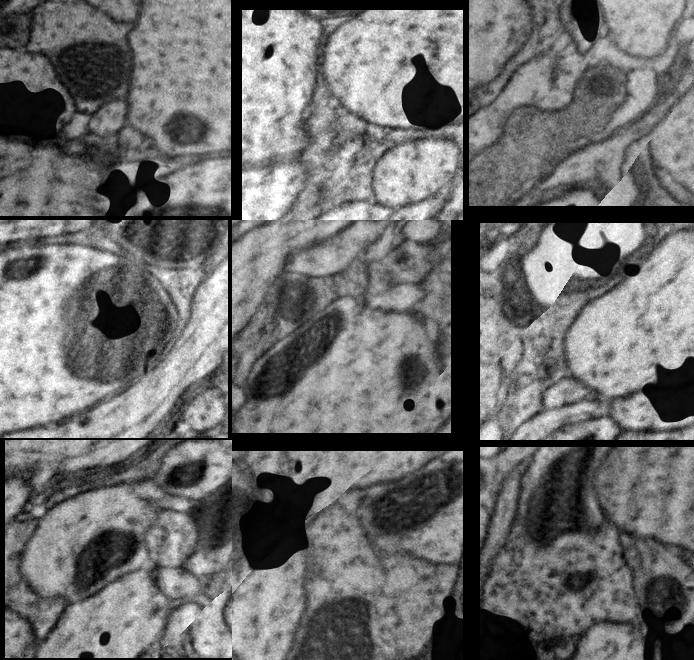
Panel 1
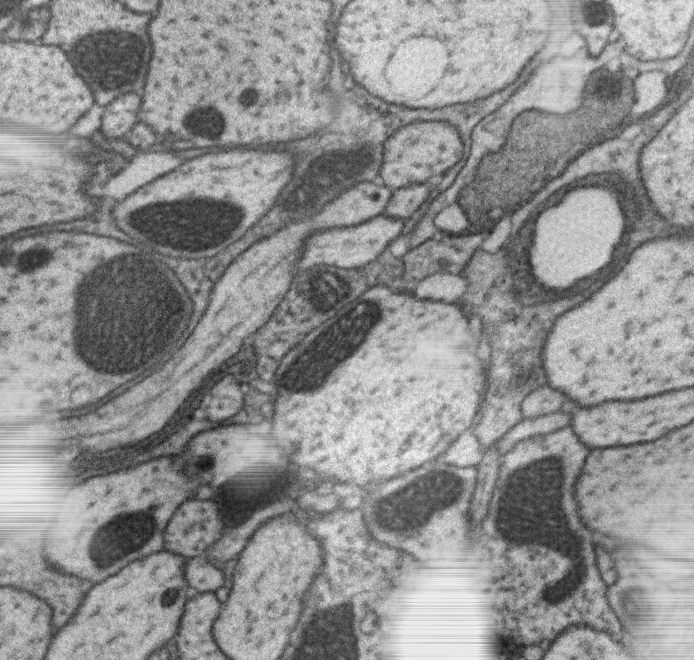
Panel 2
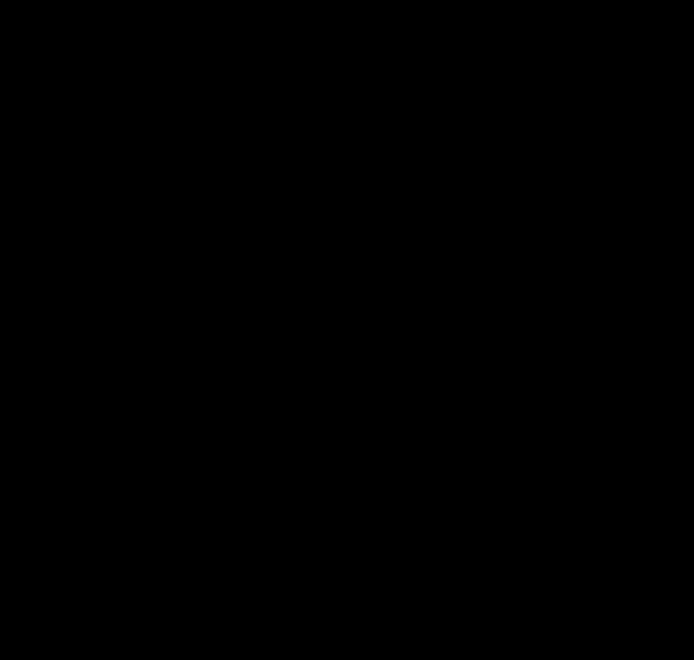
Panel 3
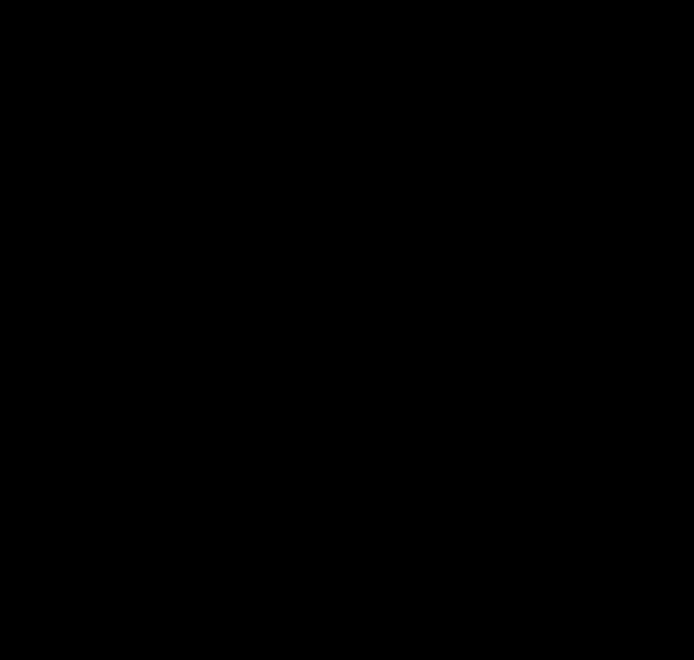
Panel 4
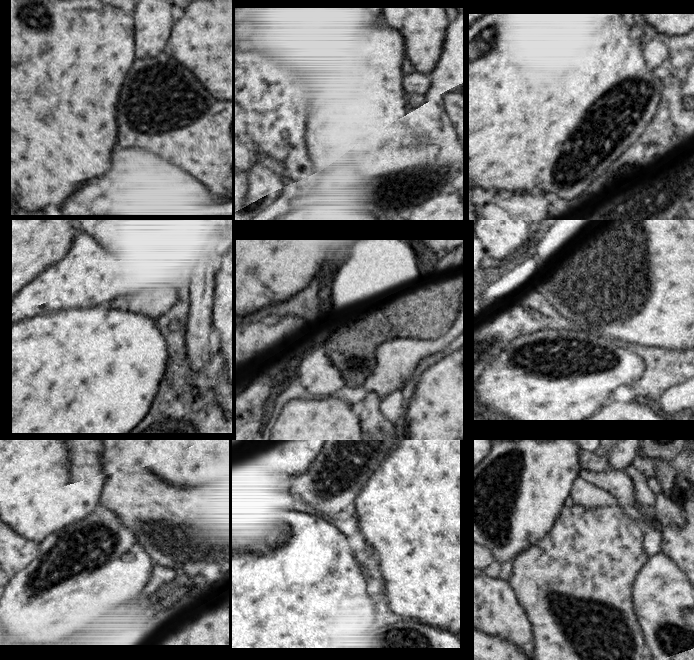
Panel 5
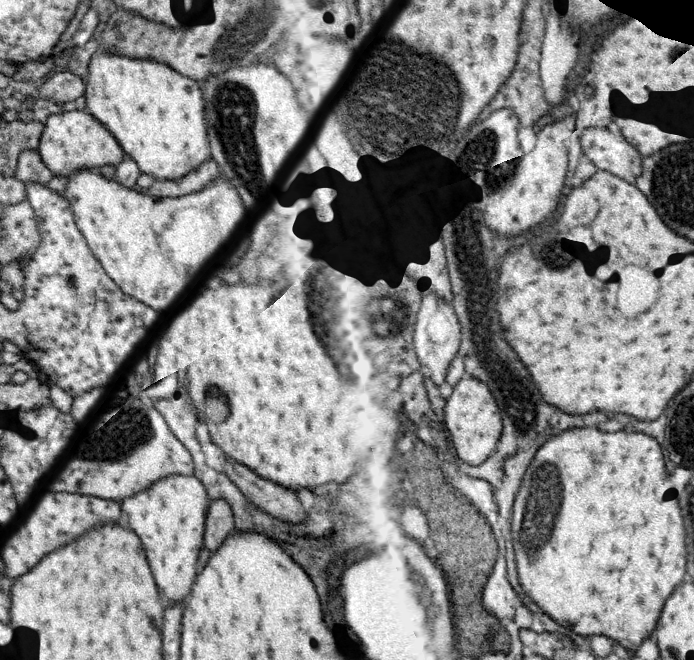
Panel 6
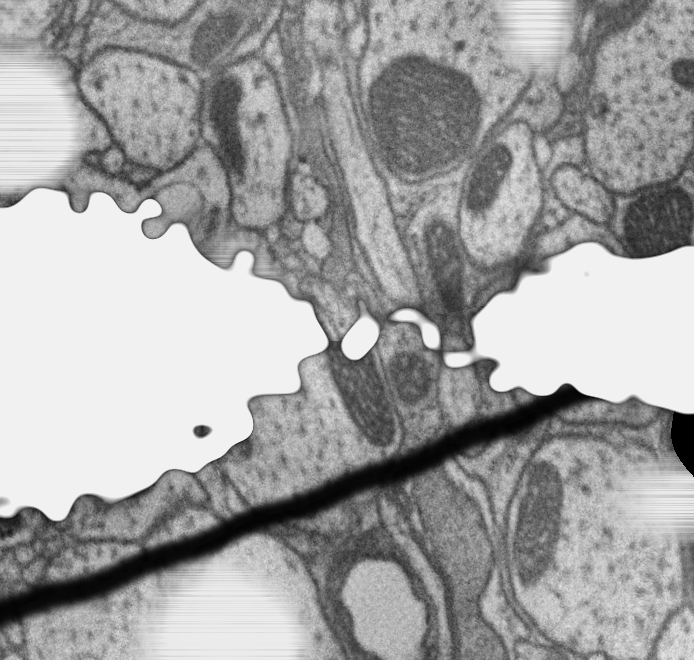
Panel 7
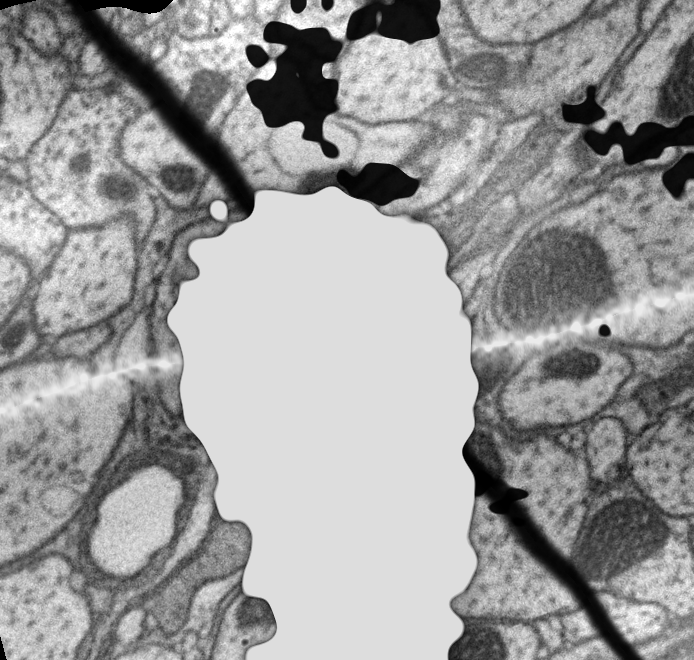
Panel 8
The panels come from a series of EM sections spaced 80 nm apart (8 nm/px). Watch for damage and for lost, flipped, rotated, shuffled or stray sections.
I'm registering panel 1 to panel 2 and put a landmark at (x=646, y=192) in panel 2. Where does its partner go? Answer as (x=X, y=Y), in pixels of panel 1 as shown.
(x=665, y=162)

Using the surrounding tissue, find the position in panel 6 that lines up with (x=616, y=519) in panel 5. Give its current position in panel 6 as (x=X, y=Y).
(x=26, y=413)

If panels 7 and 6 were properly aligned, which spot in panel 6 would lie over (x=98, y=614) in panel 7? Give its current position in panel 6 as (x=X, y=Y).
(x=96, y=635)

